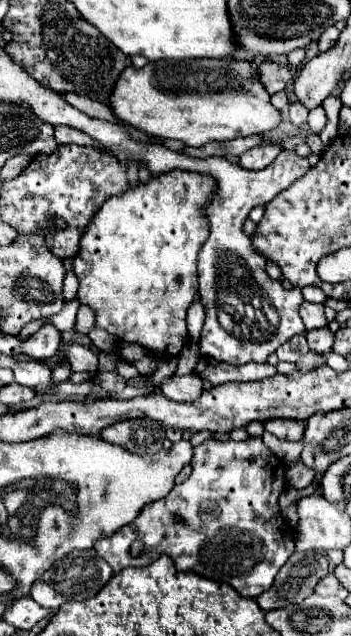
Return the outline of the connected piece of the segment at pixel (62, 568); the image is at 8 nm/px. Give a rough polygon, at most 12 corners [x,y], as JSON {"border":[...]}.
{"border":[[94,549],[58,559],[30,597],[56,611],[112,577]]}

